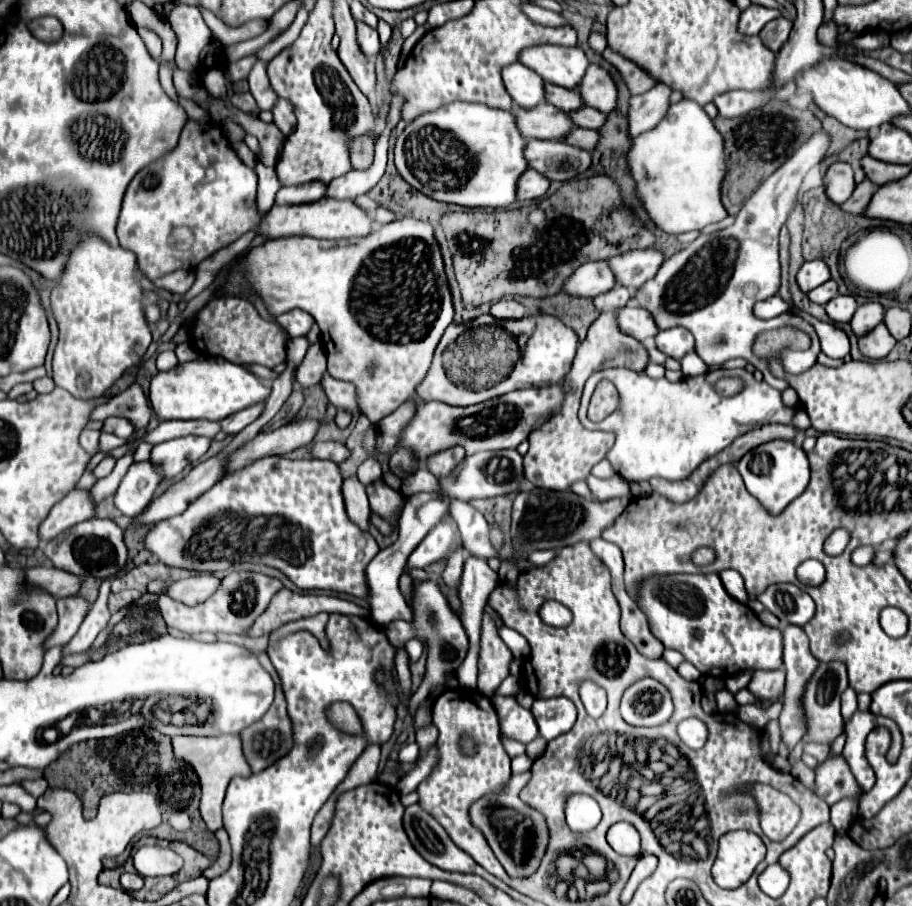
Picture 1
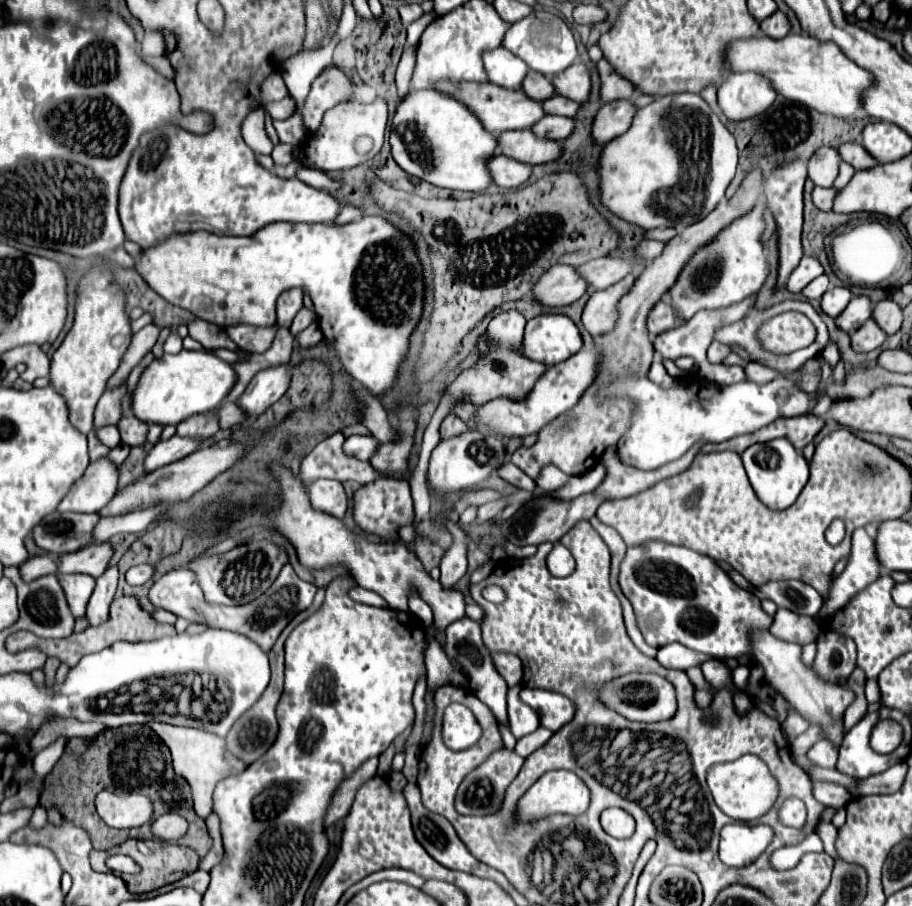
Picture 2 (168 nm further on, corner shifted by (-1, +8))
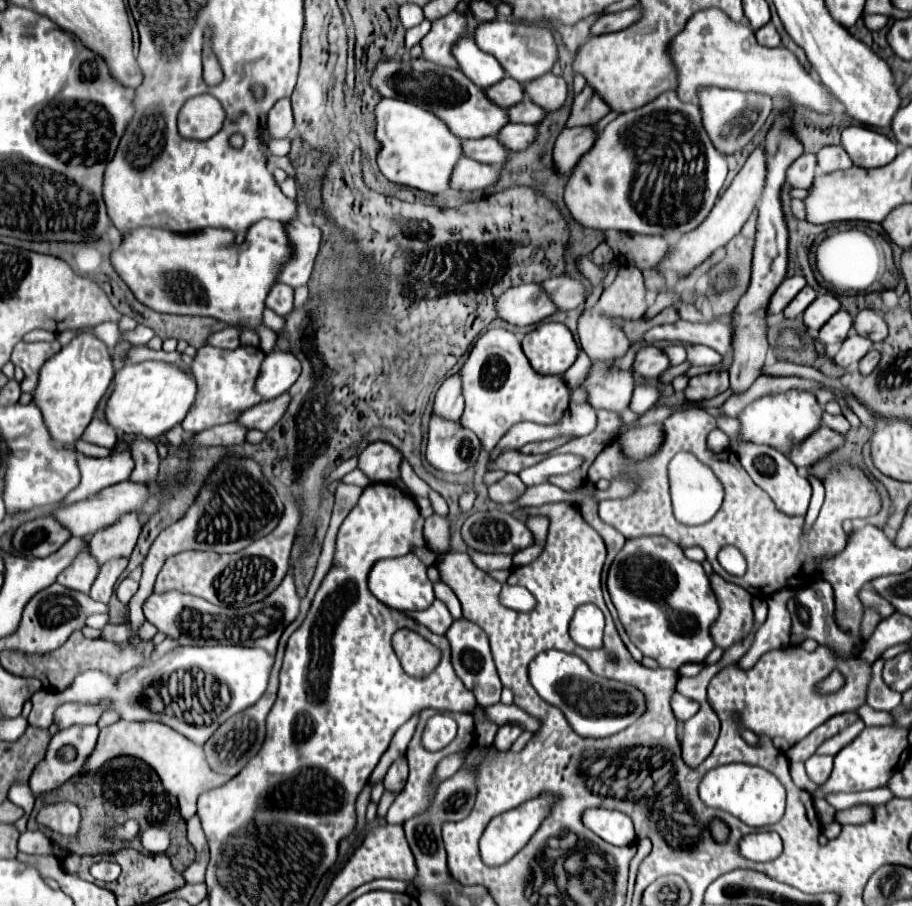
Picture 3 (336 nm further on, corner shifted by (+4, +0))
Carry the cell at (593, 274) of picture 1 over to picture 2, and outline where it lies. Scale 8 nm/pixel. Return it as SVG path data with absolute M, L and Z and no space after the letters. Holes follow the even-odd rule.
M553 266L545 272L531 290L531 298L547 306L565 306L579 300L587 292L585 280L577 276L577 268Z

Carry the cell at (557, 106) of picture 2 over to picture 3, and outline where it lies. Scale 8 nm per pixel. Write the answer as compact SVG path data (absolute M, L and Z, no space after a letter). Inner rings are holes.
M524 98L520 104L514 104L510 110L508 110L508 116L510 116L510 122L522 122L522 124L536 124L544 118L546 110L542 110L540 106L536 106L532 100Z

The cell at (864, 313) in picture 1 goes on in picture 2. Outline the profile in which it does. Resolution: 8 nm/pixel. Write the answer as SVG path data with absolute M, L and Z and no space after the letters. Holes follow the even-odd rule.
M855 296L849 306L835 318L837 326L845 332L855 332L857 328L861 328L861 324L865 324L871 318L873 306L871 300L867 296Z

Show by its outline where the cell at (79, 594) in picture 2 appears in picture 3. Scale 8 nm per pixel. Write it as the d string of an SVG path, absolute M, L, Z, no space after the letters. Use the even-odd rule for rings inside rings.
M88 544L84 548L86 550L80 552L80 556L76 556L76 560L72 560L72 564L58 576L58 582L62 586L80 592L90 590L100 570L100 564L96 564L96 560L92 560L92 554L88 554Z

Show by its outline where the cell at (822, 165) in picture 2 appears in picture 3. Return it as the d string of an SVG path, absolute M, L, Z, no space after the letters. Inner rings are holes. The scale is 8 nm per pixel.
M802 154L788 168L788 184L792 188L810 188L814 176L816 176L816 156L814 154Z

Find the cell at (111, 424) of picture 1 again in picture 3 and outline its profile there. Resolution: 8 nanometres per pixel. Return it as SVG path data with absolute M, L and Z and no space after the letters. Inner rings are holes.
M134 440L132 454L136 460L136 468L130 476L130 480L136 484L152 486L158 478L158 466L160 466L160 456L156 450L156 444L152 440Z

